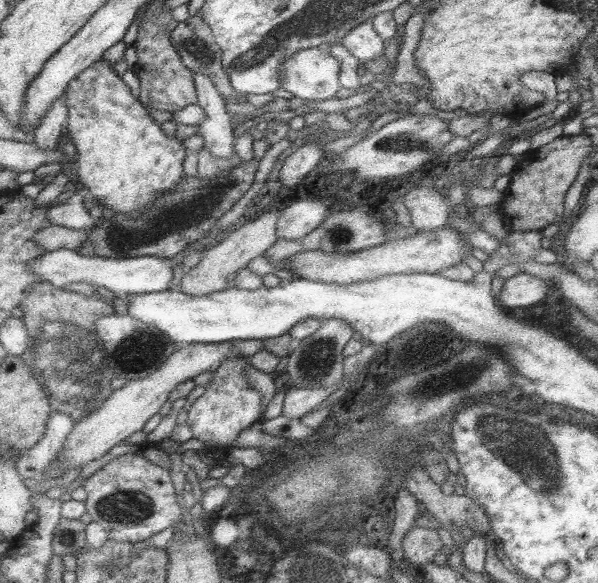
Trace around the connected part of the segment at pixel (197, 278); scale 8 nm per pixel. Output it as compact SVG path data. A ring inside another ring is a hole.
M277 209L263 213L254 220L247 220L241 227L237 226L223 242L204 251L199 264L186 270L178 289L191 296L203 296L229 288L228 281L235 276L238 270L246 268L251 260L264 255L271 246L275 245L278 240L276 222L281 211Z

